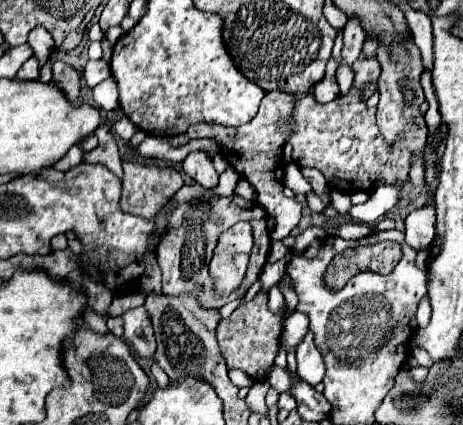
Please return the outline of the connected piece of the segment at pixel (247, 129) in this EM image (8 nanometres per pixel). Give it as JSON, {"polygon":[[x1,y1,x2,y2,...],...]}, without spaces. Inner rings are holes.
{"polygon":[[273,90,273,92,265,94,257,116,251,122,247,122,245,126,229,128,229,126,219,126,219,124,211,124,211,122,197,122,197,124,191,124,187,130,189,138,211,138,211,140,219,142,221,156,227,160,227,164,231,168,235,168,239,172,239,176,249,180,249,184,257,192,257,202,265,208,265,212,269,216,273,216,277,220,277,228,271,232,271,240,287,238,301,220,301,204,283,194,283,188,285,188,283,186,283,176,285,176,283,144,291,136,291,130,295,130,295,122,293,122,295,102,297,100,293,94],[281,124,287,124,287,132,279,130]]}

